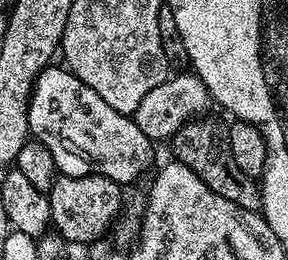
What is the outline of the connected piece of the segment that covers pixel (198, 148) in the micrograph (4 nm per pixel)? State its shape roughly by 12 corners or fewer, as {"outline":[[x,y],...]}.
{"outline":[[193,117],[172,135],[175,161],[238,208],[263,207],[230,152],[229,123]]}

